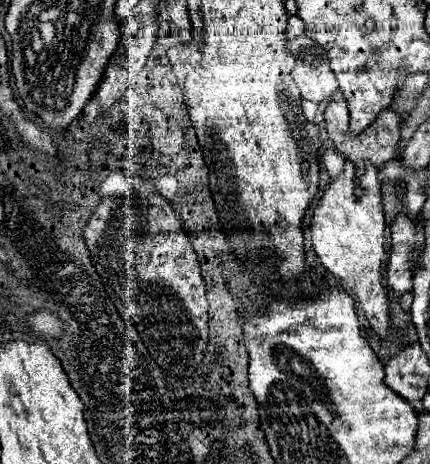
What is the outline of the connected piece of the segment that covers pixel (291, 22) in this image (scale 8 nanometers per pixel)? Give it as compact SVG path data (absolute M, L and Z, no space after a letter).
M289 15L287 35L289 38L294 38L304 35L304 22L297 15Z

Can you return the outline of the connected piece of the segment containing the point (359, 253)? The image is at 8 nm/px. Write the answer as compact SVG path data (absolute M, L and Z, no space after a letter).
M345 160L345 168L339 176L333 176L325 186L311 222L309 232L313 240L313 250L317 252L321 264L337 278L341 278L351 292L357 296L371 328L387 338L391 326L389 320L389 300L383 286L383 264L385 264L385 212L381 202L381 182L375 178L373 196L367 194L369 186L355 186L357 168L351 160Z

